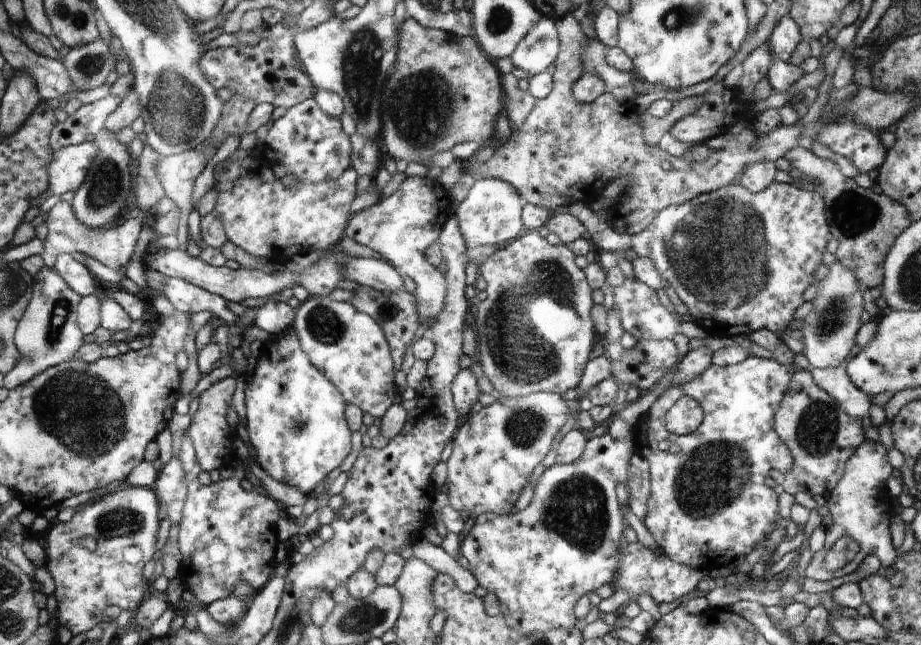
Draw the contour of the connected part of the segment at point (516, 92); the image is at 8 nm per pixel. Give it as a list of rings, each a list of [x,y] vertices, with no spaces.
[[[512,73],[503,74],[503,87],[507,98],[506,116],[512,124],[522,126],[535,107],[535,98],[518,87],[518,79]]]

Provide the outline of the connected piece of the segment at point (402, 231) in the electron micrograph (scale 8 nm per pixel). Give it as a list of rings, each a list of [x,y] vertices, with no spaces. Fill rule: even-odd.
[[[406,177],[400,184],[398,190],[388,198],[382,200],[378,205],[370,205],[364,210],[355,213],[350,218],[346,227],[346,236],[361,245],[367,246],[372,250],[382,254],[402,276],[410,276],[416,283],[415,296],[416,308],[419,318],[420,329],[424,327],[424,333],[427,333],[442,311],[445,311],[446,297],[448,296],[447,280],[445,273],[429,263],[426,258],[428,248],[436,243],[436,238],[441,236],[440,230],[443,230],[444,222],[452,216],[452,200],[444,186],[436,179],[429,177]]]

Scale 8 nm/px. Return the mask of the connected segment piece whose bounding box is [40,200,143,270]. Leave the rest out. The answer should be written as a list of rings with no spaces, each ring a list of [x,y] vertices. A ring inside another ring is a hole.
[[[61,200],[50,209],[47,224],[48,234],[43,240],[43,251],[40,254],[44,266],[54,268],[59,254],[83,252],[112,270],[122,270],[127,267],[143,225],[140,218],[128,218],[115,227],[93,229],[76,218],[72,205],[68,201]]]

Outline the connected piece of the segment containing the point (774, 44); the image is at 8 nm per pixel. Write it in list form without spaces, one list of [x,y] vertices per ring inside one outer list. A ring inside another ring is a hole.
[[[784,15],[773,28],[769,43],[771,50],[778,59],[787,61],[798,46],[800,41],[804,40],[801,36],[800,29],[792,17]]]

